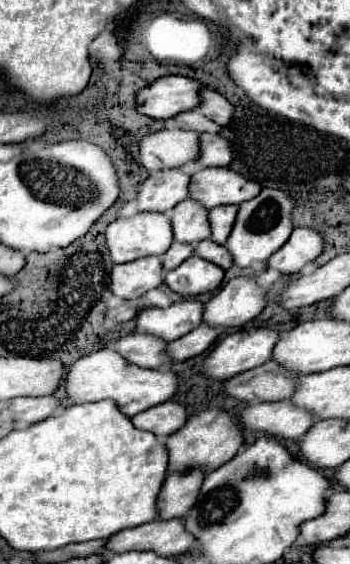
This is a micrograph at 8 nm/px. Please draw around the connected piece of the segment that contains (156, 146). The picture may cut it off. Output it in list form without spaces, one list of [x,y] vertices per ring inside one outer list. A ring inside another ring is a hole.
[[[160,130],[160,132],[152,132],[140,138],[138,144],[138,152],[140,152],[140,164],[150,172],[150,170],[158,170],[158,160],[162,162],[164,168],[180,168],[186,162],[192,162],[194,156],[198,156],[198,134],[196,132],[188,132],[188,130]]]

